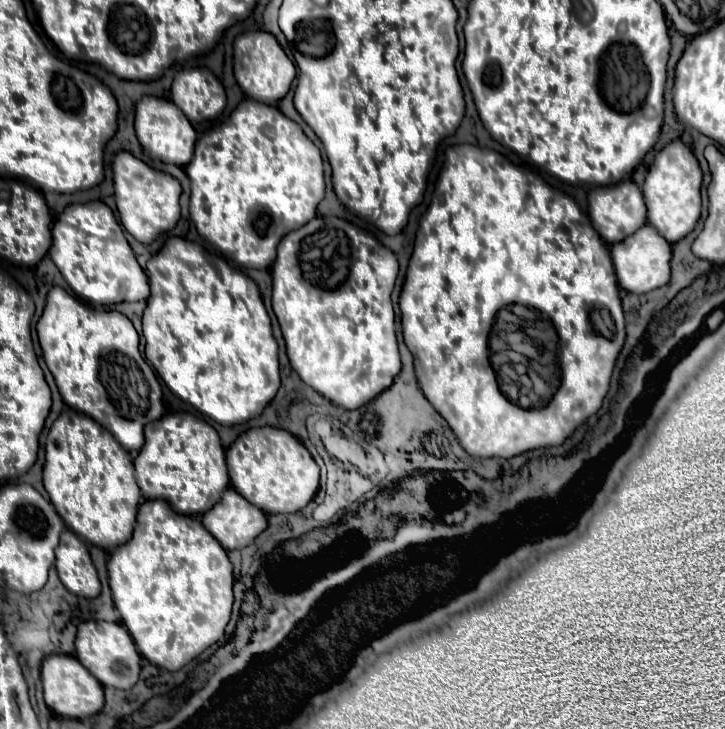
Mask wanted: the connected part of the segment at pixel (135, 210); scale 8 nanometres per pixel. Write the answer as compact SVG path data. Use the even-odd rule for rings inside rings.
M120 152L112 164L114 172L114 200L120 212L122 226L140 242L150 244L160 234L172 230L180 220L180 182L168 174L162 174L142 160L136 160L128 152Z

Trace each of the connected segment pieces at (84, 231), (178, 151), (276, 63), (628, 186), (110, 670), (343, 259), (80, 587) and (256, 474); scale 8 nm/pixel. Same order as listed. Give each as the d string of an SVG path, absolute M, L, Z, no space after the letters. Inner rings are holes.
M104 202L66 206L66 210L52 226L50 258L54 260L70 288L80 298L92 304L112 306L122 302L148 300L150 296L148 278L136 262L136 256L122 232L122 226Z
M144 96L138 106L136 106L136 136L140 140L142 150L152 158L160 160L164 164L176 164L184 168L190 164L192 154L194 154L194 142L196 142L196 132L188 118L182 114L180 108L176 108L170 100L162 98L152 98Z
M248 32L238 36L234 42L234 76L248 98L274 106L288 94L288 88L296 76L296 68L272 34Z
M620 182L610 188L594 188L588 194L588 204L590 222L606 244L616 244L646 224L646 204L642 200L642 192L634 182Z
M84 622L78 626L76 636L76 658L78 662L102 684L116 690L132 690L140 680L140 654L122 624L114 622Z
M314 218L312 222L308 222L306 226L290 232L278 246L278 256L276 262L272 266L272 280L274 280L274 292L272 292L272 308L274 314L280 322L284 340L286 340L286 350L288 350L288 358L292 368L298 372L298 376L302 378L304 384L308 384L310 388L314 388L318 394L322 394L324 398L328 398L330 402L354 410L360 408L364 404L368 404L370 400L374 400L374 396L382 394L386 388L390 388L390 384L394 382L394 378L398 376L398 372L402 370L402 362L400 362L400 350L398 350L398 342L396 342L396 326L394 326L394 308L392 308L392 290L398 278L398 260L394 256L392 250L384 248L374 236L370 236L368 232L356 228L354 224L348 224L340 218Z
M72 530L62 532L54 566L68 592L82 598L96 598L100 594L100 580L88 546Z
M252 428L228 450L226 462L232 488L266 514L302 510L318 490L318 466L310 452L290 432L280 428Z

